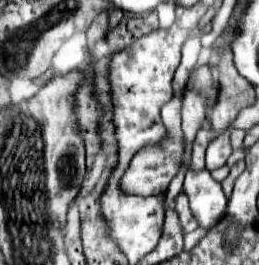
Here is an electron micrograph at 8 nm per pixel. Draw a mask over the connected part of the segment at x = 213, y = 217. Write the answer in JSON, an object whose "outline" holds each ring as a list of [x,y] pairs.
{"outline":[[[206,168],[188,170],[184,180],[184,192],[190,198],[190,208],[198,224],[202,228],[216,226],[226,210],[226,196],[220,182],[216,182]]]}

